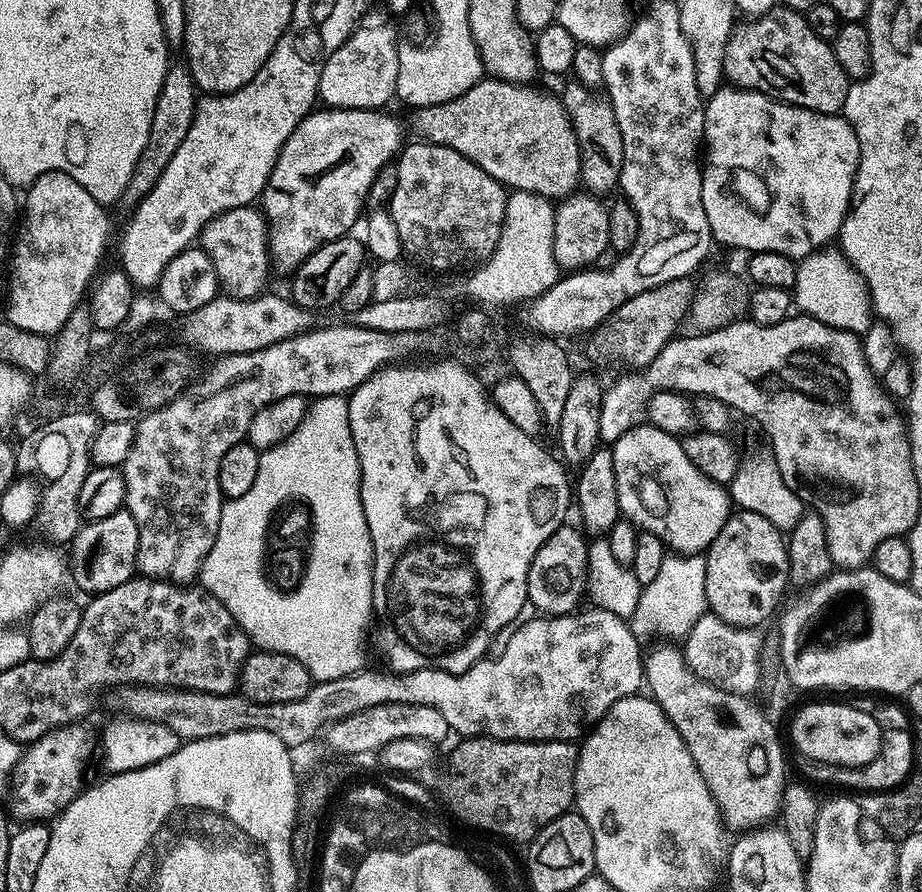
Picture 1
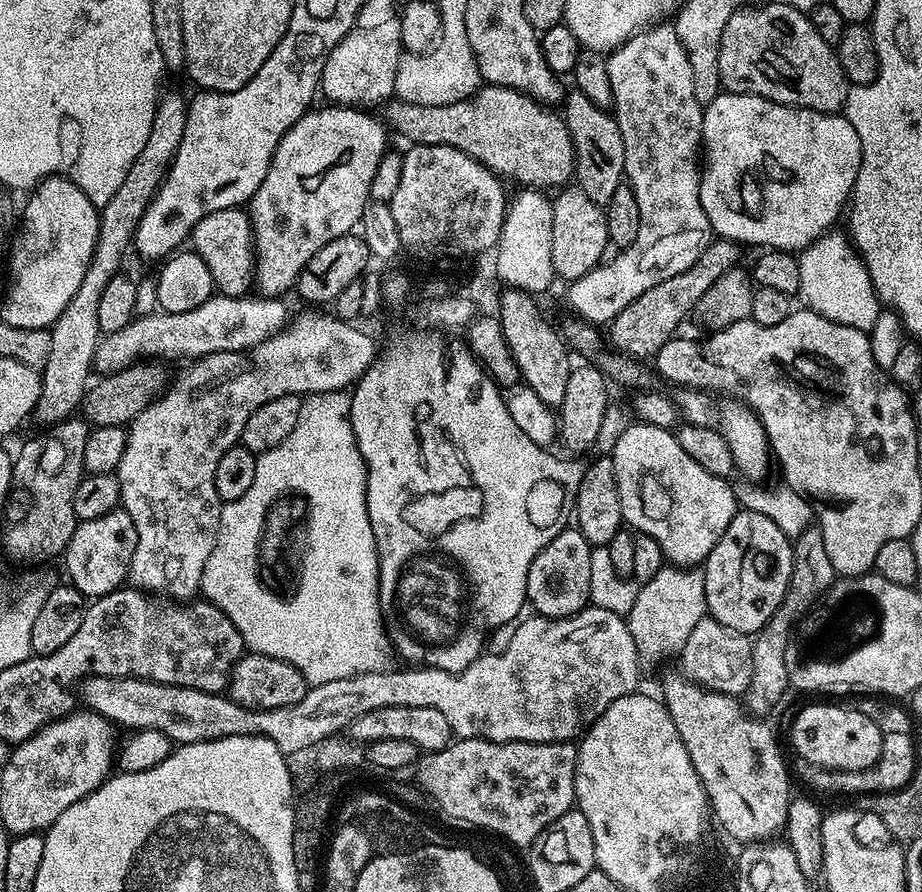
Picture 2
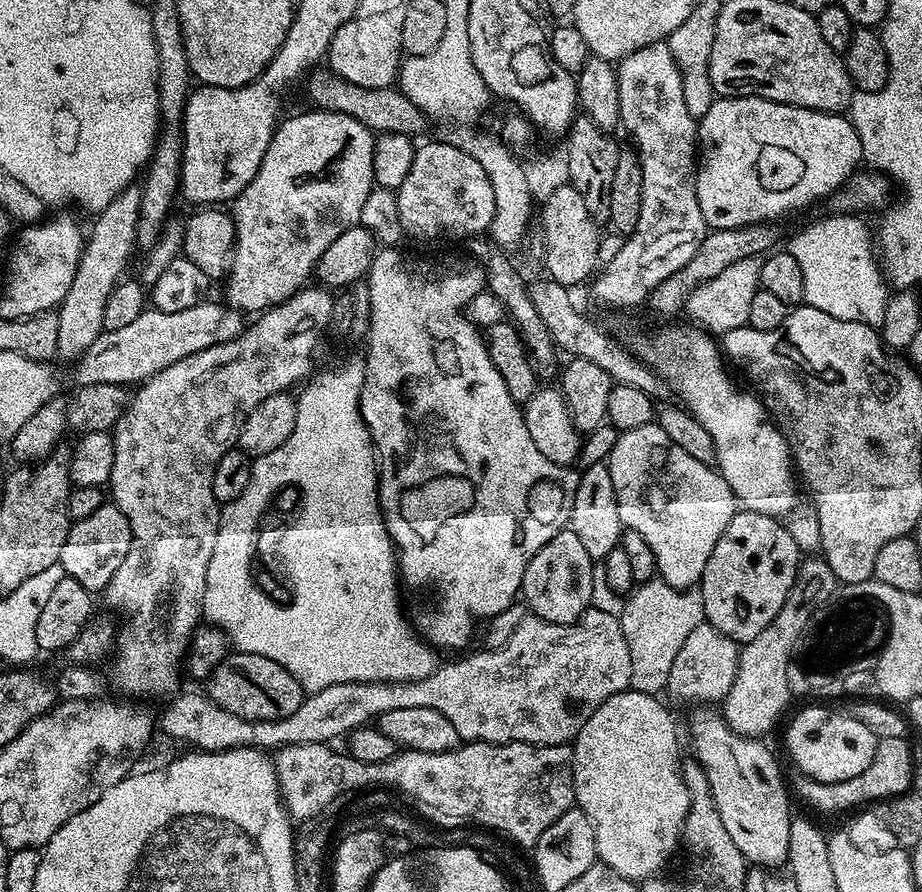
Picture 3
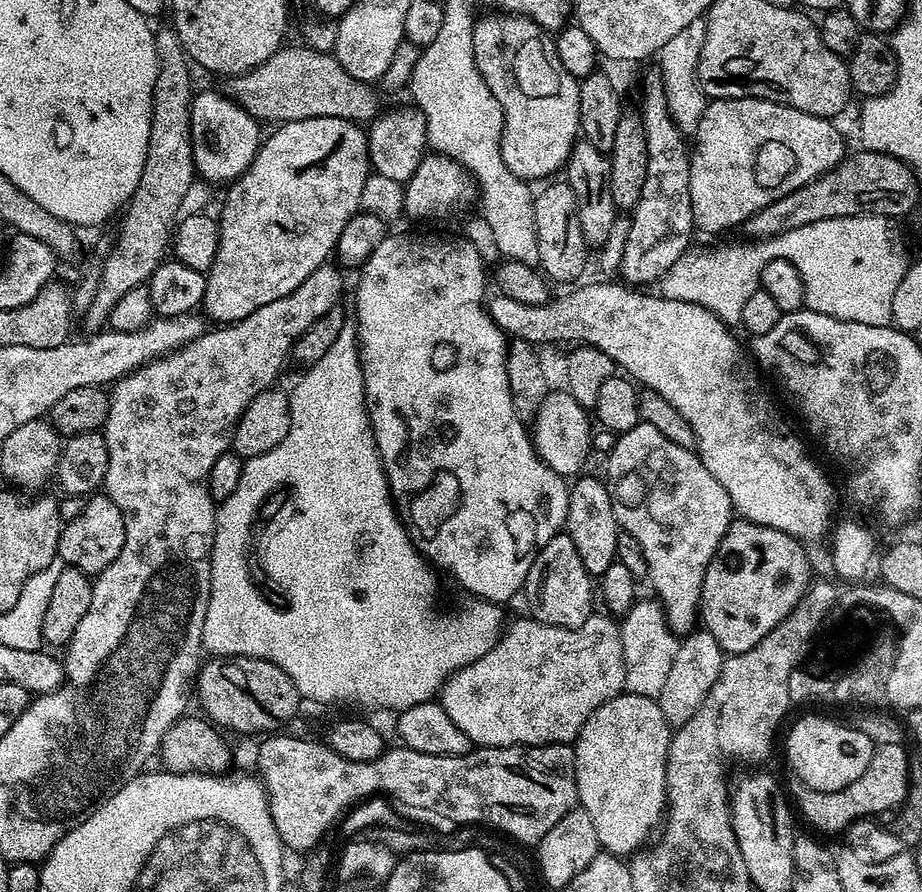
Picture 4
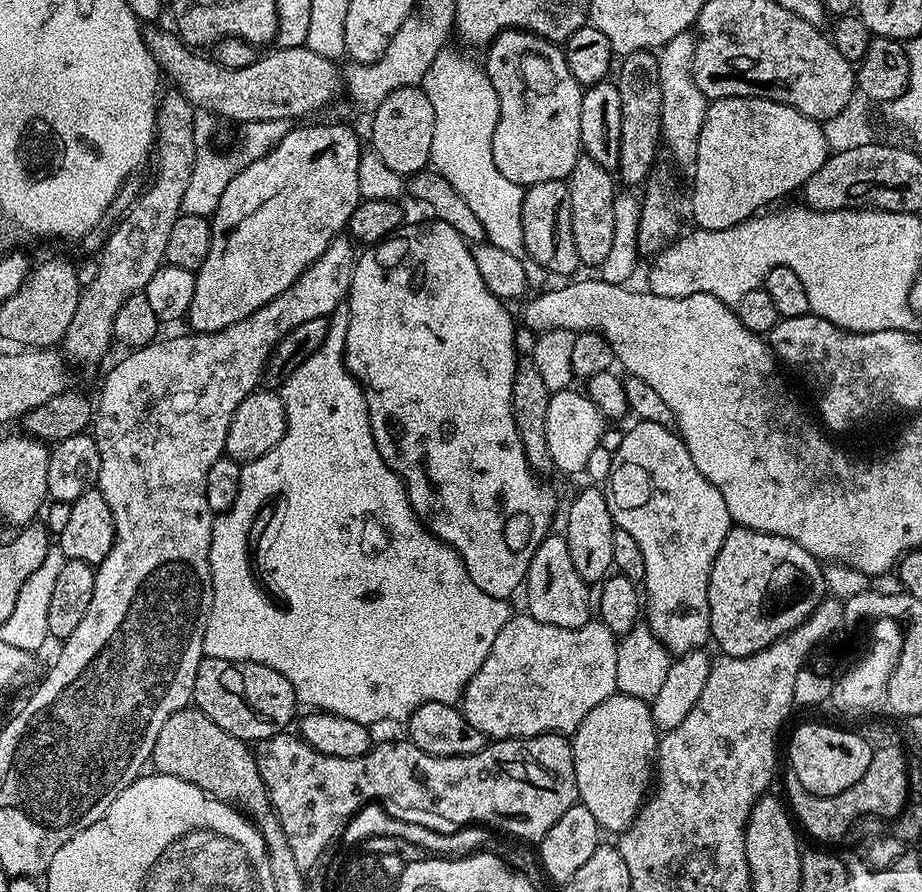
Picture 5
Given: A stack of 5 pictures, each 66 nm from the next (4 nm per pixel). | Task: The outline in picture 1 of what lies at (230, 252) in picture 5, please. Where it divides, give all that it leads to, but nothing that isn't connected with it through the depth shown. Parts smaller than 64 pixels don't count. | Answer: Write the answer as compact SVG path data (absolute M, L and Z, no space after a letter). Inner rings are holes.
M370 108L313 110L296 127L294 134L286 138L286 146L282 146L278 162L262 193L262 211L270 227L270 256L275 267L277 264L285 274L295 272L302 261L326 242L349 235L356 219L358 224L374 178L378 178L381 170L399 157L406 143L403 126L386 113Z

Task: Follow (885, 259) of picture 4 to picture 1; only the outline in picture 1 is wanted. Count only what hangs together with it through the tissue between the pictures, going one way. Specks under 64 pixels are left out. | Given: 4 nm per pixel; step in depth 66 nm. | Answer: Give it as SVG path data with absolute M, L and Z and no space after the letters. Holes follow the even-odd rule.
M821 250L812 252L799 261L796 270L796 286L794 289L794 304L805 316L813 316L818 322L822 322L831 328L837 328L843 332L854 332L863 334L868 331L874 323L874 313L872 311L872 301L868 297L868 287L856 268L845 259L843 251L828 252L832 250Z

